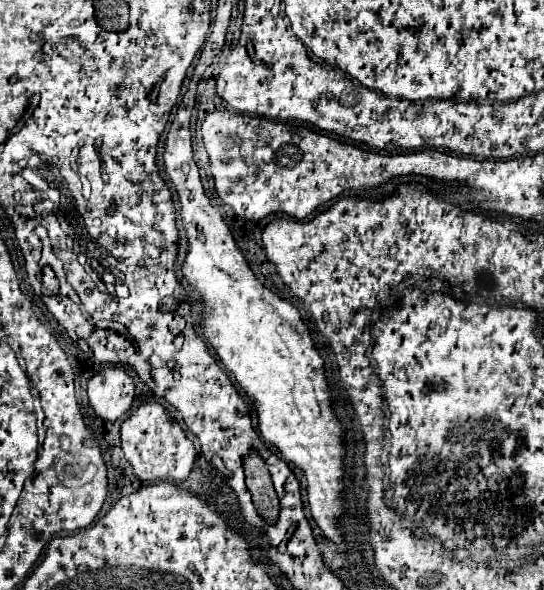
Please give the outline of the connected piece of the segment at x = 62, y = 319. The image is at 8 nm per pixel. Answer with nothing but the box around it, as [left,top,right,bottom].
[40,294,85,340]

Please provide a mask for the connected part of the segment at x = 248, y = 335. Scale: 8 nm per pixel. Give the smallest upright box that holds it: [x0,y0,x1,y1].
[162,78,344,544]

